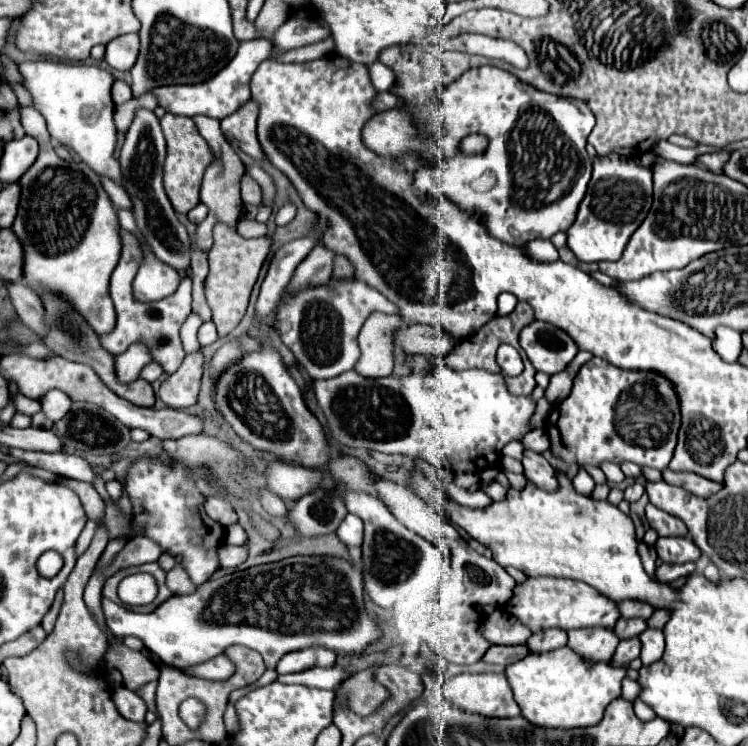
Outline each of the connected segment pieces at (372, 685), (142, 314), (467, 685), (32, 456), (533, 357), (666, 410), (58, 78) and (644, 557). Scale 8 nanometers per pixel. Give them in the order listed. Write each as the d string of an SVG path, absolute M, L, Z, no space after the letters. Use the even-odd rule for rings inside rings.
M362 670L346 678L346 682L338 688L338 694L342 694L348 700L348 706L358 716L370 716L374 714L390 696L388 690L374 680L374 670Z
M120 230L120 240L122 240L122 254L118 260L116 270L112 272L110 278L110 296L116 308L116 326L110 334L102 334L100 342L102 348L108 350L110 354L118 356L122 352L126 352L126 348L134 342L146 342L146 346L150 346L150 354L154 354L154 362L158 362L166 374L174 374L174 370L178 370L178 366L182 364L182 358L186 356L180 344L180 326L184 324L184 320L188 318L190 310L190 302L192 302L192 280L190 276L184 276L178 290L160 300L160 302L138 302L132 294L132 280L134 274L138 272L138 266L142 264L144 252L138 244L138 240L132 234L126 234L126 230Z
M458 674L450 680L444 680L440 692L446 702L458 710L466 710L468 714L482 714L484 718L514 718L520 714L504 674Z
M12 448L10 456L26 462L30 466L50 470L60 478L82 480L82 482L88 482L88 484L92 484L94 478L96 478L90 464L78 454L64 454L64 452L46 454L46 452L28 452L28 450L20 450L20 448Z
M534 320L520 332L520 346L532 366L548 376L564 370L578 352L578 346L564 330L542 320Z
M592 358L574 378L574 388L548 416L550 452L554 458L578 466L600 466L602 462L634 462L648 468L668 468L680 426L678 400L670 382L652 372L626 372L606 360ZM552 426L560 432L562 448L554 448Z
M52 60L22 62L18 64L22 74L22 86L32 96L32 106L44 116L48 132L62 146L74 150L82 162L86 162L96 174L108 176L116 182L122 180L118 160L114 158L116 128L112 122L114 102L110 98L112 74L98 66L64 64Z
M638 541L638 552L646 573L652 579L656 580L654 572L656 570L656 559L658 556L655 548L647 546L643 541Z

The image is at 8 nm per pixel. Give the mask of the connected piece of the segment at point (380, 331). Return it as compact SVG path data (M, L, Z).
M380 312L370 314L358 334L360 358L354 370L364 378L390 376L394 366L394 358L392 358L394 342L390 334L404 326L408 324L398 316L388 316Z

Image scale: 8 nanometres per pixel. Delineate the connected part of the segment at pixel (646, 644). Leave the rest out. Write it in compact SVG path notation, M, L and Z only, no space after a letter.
M648 628L638 638L640 638L640 644L642 644L642 648L640 648L640 660L642 660L642 664L652 664L658 658L662 658L662 652L664 652L662 630Z

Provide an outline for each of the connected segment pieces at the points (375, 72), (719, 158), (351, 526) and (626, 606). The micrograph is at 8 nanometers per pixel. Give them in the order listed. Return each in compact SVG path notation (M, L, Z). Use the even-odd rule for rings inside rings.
M372 62L366 68L368 68L370 80L372 80L372 84L374 84L376 90L382 90L382 92L390 90L390 86L394 84L394 72L388 66L384 66L380 62Z
M718 150L712 154L702 154L702 156L698 156L696 164L712 170L712 174L724 174L724 166L730 160L730 154L732 154L730 150Z
M348 514L344 520L342 520L342 524L338 526L338 530L336 530L336 536L340 538L340 542L342 544L346 544L348 548L350 546L360 546L362 544L362 520L358 518L358 516L354 516L354 514Z
M622 600L622 602L618 602L618 610L620 610L622 618L642 618L642 620L648 620L654 614L654 608L650 608L650 604L636 602L636 600Z

